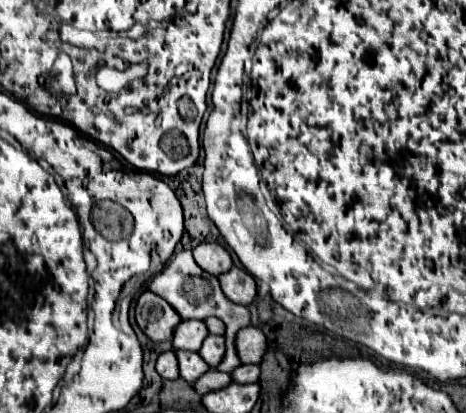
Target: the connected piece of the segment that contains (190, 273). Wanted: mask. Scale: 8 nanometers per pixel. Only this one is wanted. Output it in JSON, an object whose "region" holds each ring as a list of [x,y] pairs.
{"region":[[[178,251],[172,259],[170,265],[166,265],[166,269],[156,275],[148,287],[150,291],[156,291],[156,295],[160,295],[162,299],[166,299],[178,313],[182,319],[206,319],[206,317],[218,317],[226,323],[226,331],[228,331],[228,339],[226,339],[226,357],[224,361],[220,363],[220,371],[234,371],[236,367],[240,367],[240,357],[238,357],[238,351],[236,351],[236,333],[242,329],[242,327],[248,327],[250,325],[250,311],[248,307],[244,305],[236,305],[232,303],[222,287],[220,287],[220,281],[216,275],[210,275],[206,273],[204,269],[200,269],[200,265],[194,261],[192,257],[192,251]]]}

